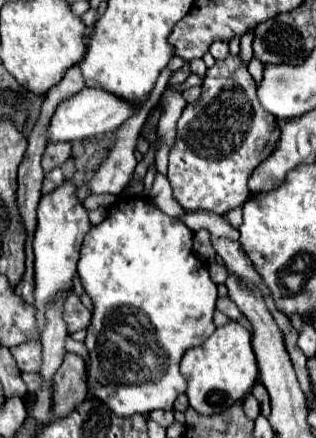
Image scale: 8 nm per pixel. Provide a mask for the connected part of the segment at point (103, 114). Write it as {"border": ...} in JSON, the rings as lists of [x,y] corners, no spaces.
{"border":[[[84,87],[78,93],[70,95],[68,99],[64,99],[48,125],[48,141],[58,143],[58,141],[76,141],[76,139],[90,139],[90,137],[100,137],[106,133],[114,133],[128,117],[132,117],[136,113],[134,107],[126,105],[126,101],[118,101],[118,97],[110,97],[110,93],[106,93],[104,89],[98,87]]]}

